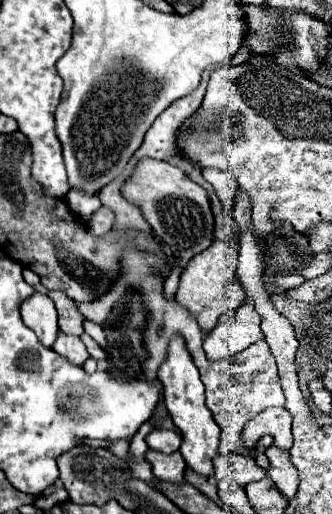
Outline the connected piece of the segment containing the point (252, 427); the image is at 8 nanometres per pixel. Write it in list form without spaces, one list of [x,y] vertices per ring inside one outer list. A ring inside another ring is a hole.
[[[269,407],[253,417],[243,429],[243,441],[247,449],[253,449],[263,435],[273,435],[275,445],[289,449],[293,445],[291,435],[291,415],[285,407]]]

